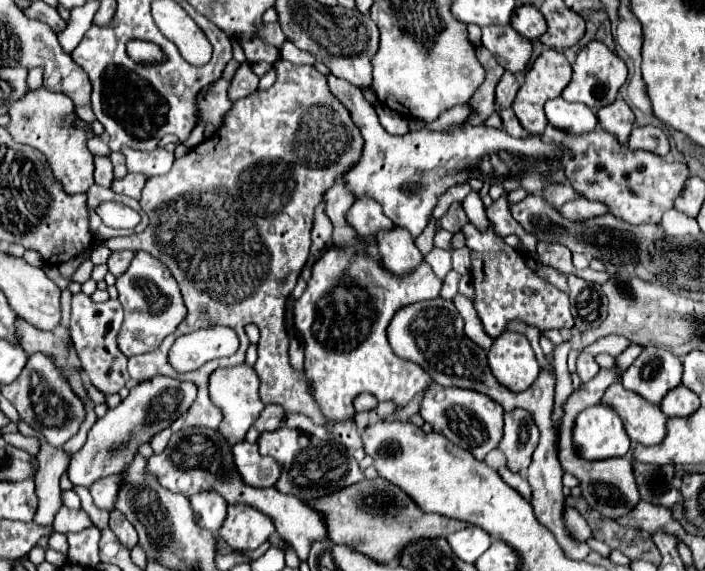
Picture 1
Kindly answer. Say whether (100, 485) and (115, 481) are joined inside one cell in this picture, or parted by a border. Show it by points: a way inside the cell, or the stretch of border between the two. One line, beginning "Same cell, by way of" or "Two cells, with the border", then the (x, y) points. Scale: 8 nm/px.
Same cell, by way of (108, 481)

